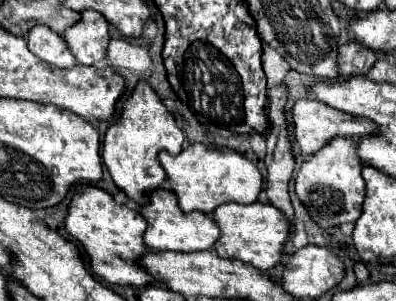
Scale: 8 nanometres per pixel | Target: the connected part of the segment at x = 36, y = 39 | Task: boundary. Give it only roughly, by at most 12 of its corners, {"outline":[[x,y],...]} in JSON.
{"outline":[[32,27],[28,49],[60,69],[78,65],[64,39],[48,27]]}

